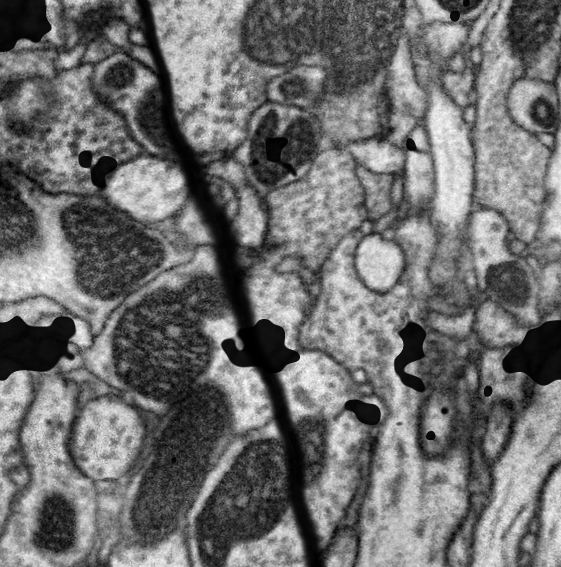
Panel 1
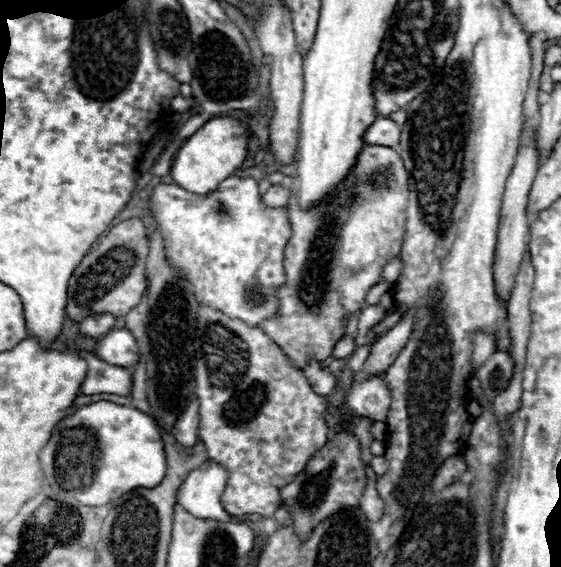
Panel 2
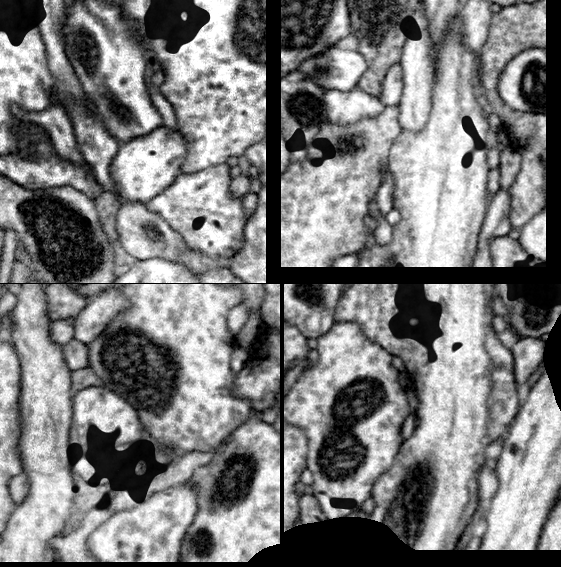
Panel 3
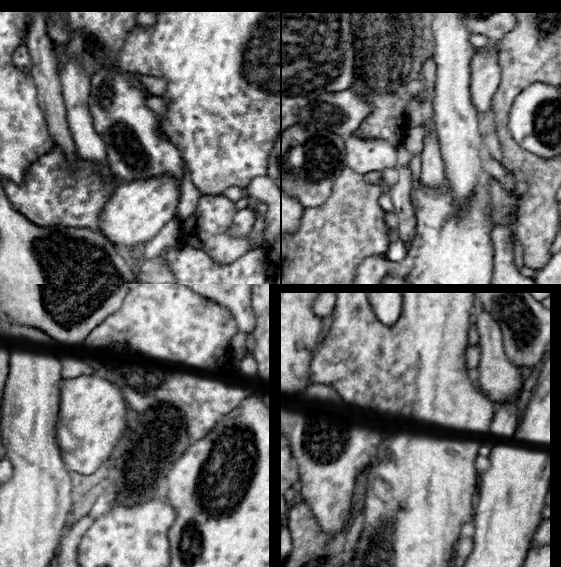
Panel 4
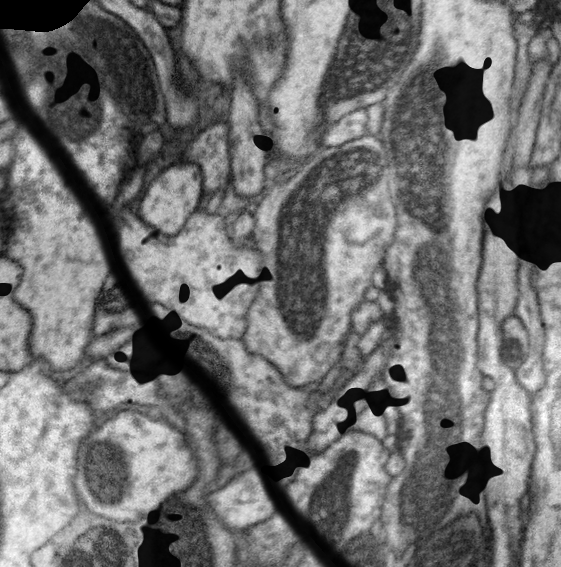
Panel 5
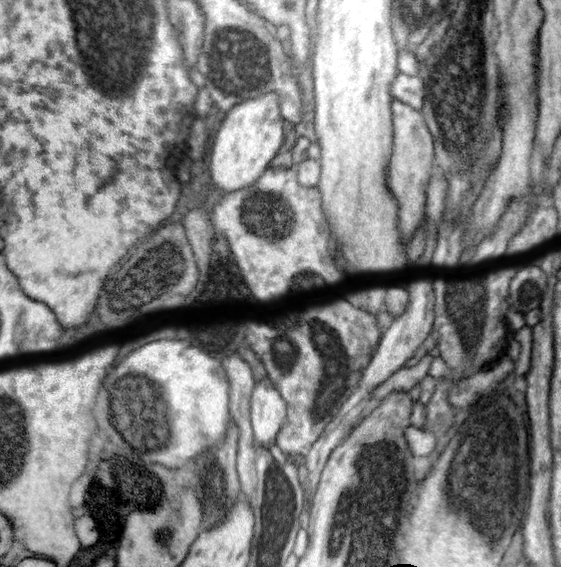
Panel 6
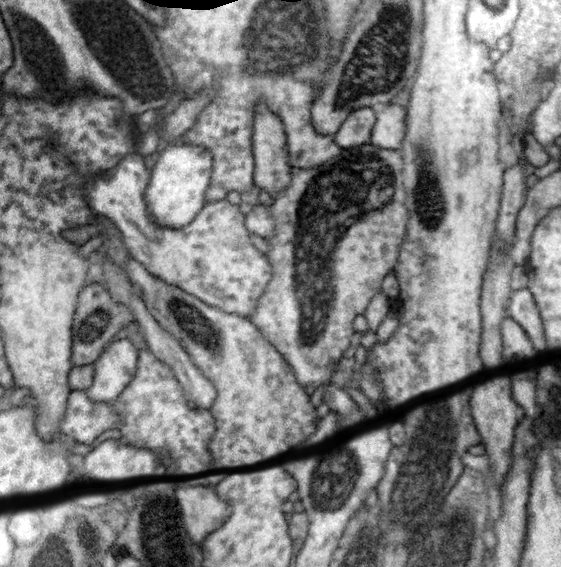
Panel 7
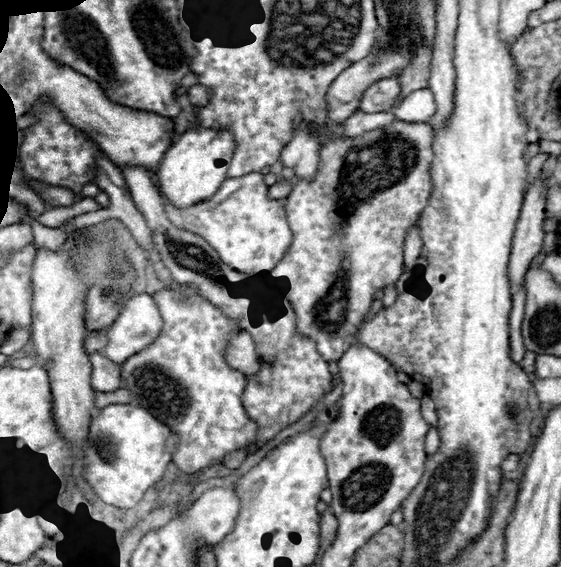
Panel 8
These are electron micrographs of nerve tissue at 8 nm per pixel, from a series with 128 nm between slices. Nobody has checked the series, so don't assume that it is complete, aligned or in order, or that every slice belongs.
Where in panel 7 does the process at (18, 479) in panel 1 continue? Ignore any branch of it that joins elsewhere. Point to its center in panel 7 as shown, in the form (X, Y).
(25, 527)

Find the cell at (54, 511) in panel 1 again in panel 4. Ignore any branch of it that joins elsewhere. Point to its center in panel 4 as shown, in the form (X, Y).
(27, 518)

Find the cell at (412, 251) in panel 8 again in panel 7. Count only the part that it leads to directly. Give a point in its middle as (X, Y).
(381, 304)

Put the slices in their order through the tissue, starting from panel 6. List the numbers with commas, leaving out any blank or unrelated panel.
6, 2, 5, 7, 8, 3, 4, 1

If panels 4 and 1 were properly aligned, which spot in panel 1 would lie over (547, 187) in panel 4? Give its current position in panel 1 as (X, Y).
(540, 165)

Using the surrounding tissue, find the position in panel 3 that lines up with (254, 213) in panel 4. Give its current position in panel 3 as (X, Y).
(242, 188)

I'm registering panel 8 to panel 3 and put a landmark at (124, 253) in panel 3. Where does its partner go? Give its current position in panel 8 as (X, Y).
(156, 267)

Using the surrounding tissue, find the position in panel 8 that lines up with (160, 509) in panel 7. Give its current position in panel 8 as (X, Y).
(189, 497)

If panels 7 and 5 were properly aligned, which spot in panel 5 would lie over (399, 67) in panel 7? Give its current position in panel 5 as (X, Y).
(392, 62)

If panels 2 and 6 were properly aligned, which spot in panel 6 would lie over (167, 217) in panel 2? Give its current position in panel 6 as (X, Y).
(207, 229)

